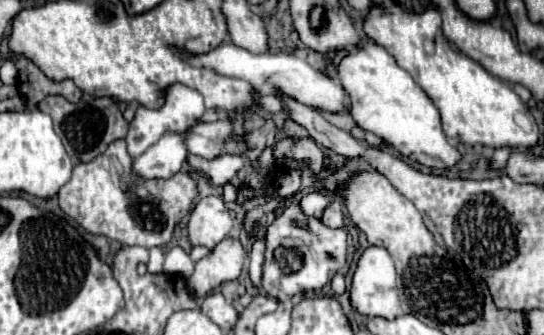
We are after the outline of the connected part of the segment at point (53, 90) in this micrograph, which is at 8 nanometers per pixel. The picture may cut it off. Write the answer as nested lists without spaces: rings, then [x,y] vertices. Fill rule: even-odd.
[[[23,62],[21,70],[19,70],[19,80],[17,80],[17,88],[21,92],[23,98],[27,98],[25,102],[29,106],[39,104],[45,96],[49,94],[61,94],[63,98],[67,98],[69,102],[79,102],[83,92],[71,82],[71,80],[63,80],[63,82],[53,82],[49,80],[33,62]]]

